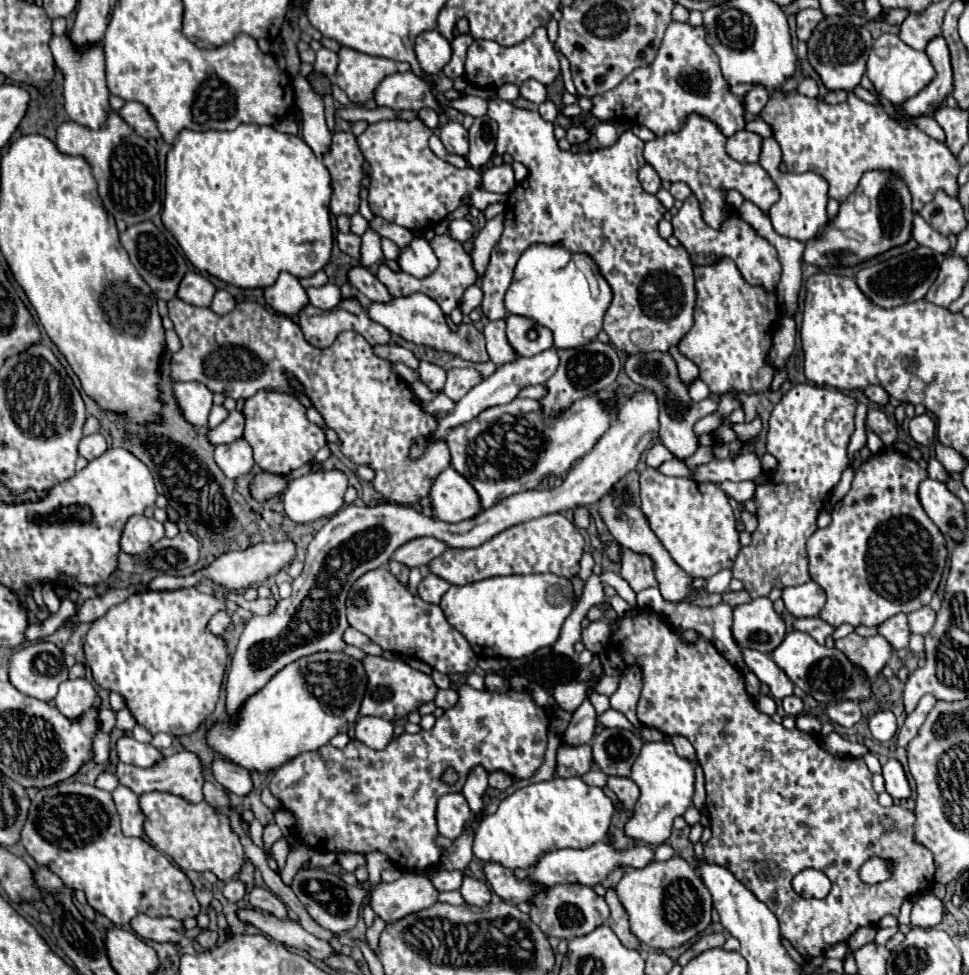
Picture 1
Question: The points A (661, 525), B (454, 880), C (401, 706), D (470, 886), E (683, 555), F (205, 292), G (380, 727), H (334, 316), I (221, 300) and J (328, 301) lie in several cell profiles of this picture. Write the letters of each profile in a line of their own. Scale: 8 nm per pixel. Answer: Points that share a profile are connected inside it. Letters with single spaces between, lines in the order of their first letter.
A E
B
C
D
F
G
H
I
J

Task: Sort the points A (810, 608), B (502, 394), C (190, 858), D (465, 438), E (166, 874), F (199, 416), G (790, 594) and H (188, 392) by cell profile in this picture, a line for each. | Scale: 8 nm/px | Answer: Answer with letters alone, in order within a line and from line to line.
A G
B
C
D
E
F H

